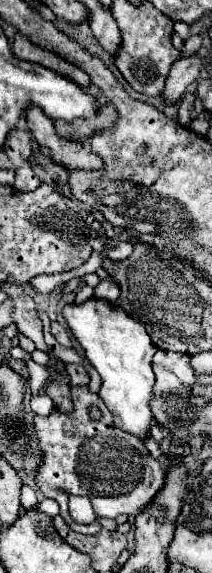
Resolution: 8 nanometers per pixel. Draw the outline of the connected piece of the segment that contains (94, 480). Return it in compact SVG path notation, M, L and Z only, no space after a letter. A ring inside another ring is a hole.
M74 386L72 400L76 410L60 414L54 410L50 416L34 416L34 430L44 452L44 462L38 470L36 484L46 498L54 498L60 506L60 516L66 524L80 534L96 534L100 524L78 524L68 514L68 496L86 496L92 502L96 518L116 518L118 514L134 516L142 512L152 498L162 490L166 470L158 460L150 456L142 440L116 428L106 404L92 394L88 386ZM96 406L102 418L94 422L90 408Z

